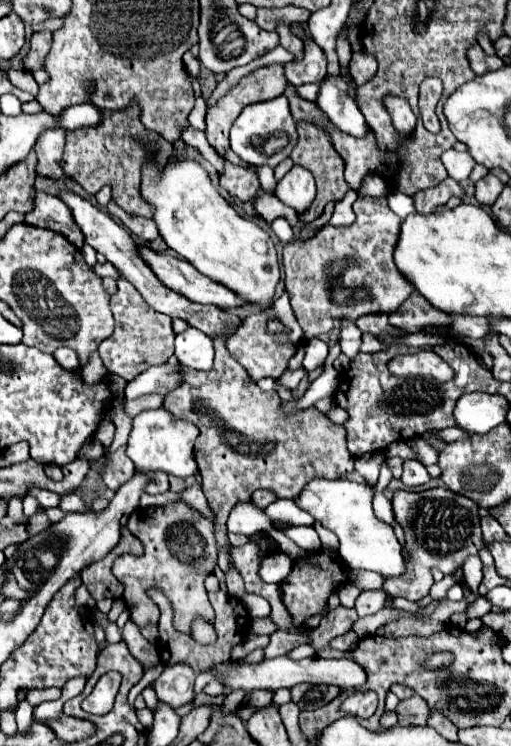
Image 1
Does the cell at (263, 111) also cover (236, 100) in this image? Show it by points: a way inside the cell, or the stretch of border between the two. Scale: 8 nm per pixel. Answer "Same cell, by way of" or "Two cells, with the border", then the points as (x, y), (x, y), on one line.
Two cells, with the border (229, 149), (232, 124), (241, 115), (243, 109), (253, 103), (275, 99), (275, 97), (280, 97), (284, 94)

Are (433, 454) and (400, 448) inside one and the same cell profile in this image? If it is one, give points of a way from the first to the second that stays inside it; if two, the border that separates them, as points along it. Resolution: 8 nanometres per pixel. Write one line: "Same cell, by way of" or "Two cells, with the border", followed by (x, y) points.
Two cells, with the border (410, 443), (411, 448), (417, 453), (417, 460)

